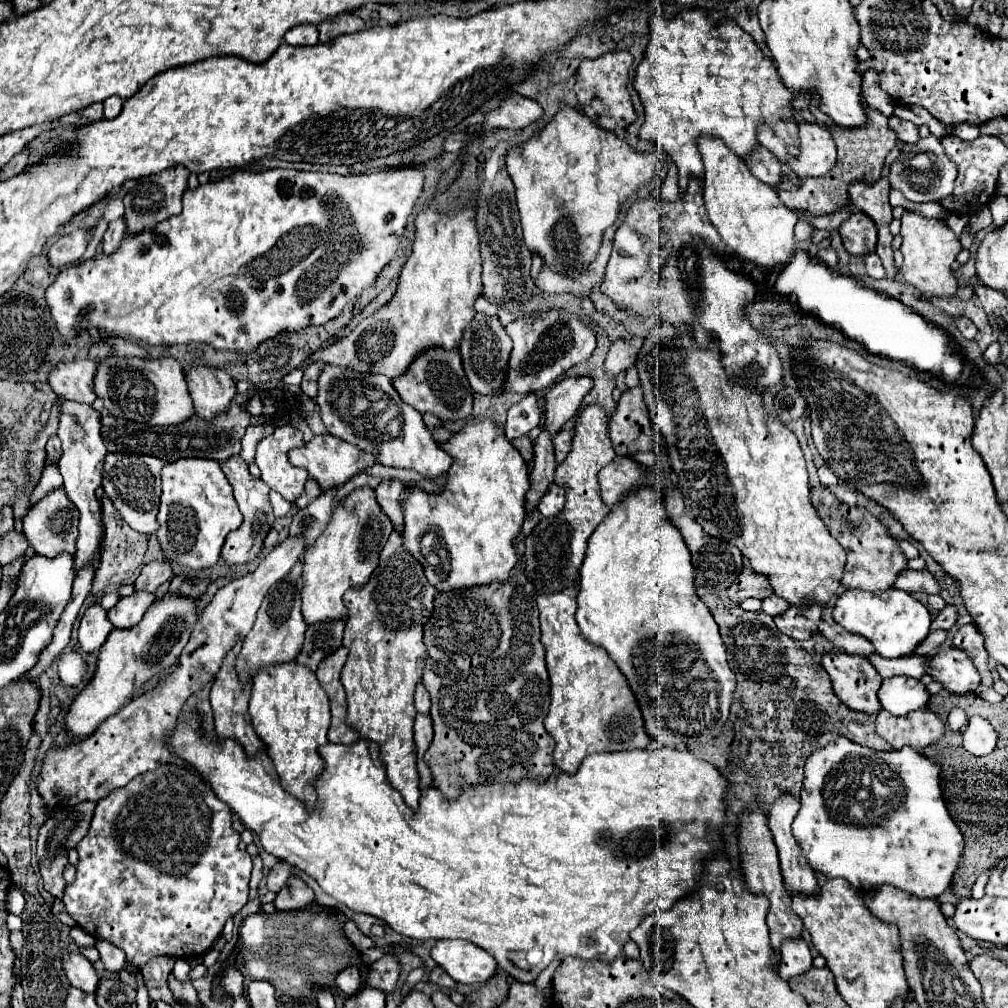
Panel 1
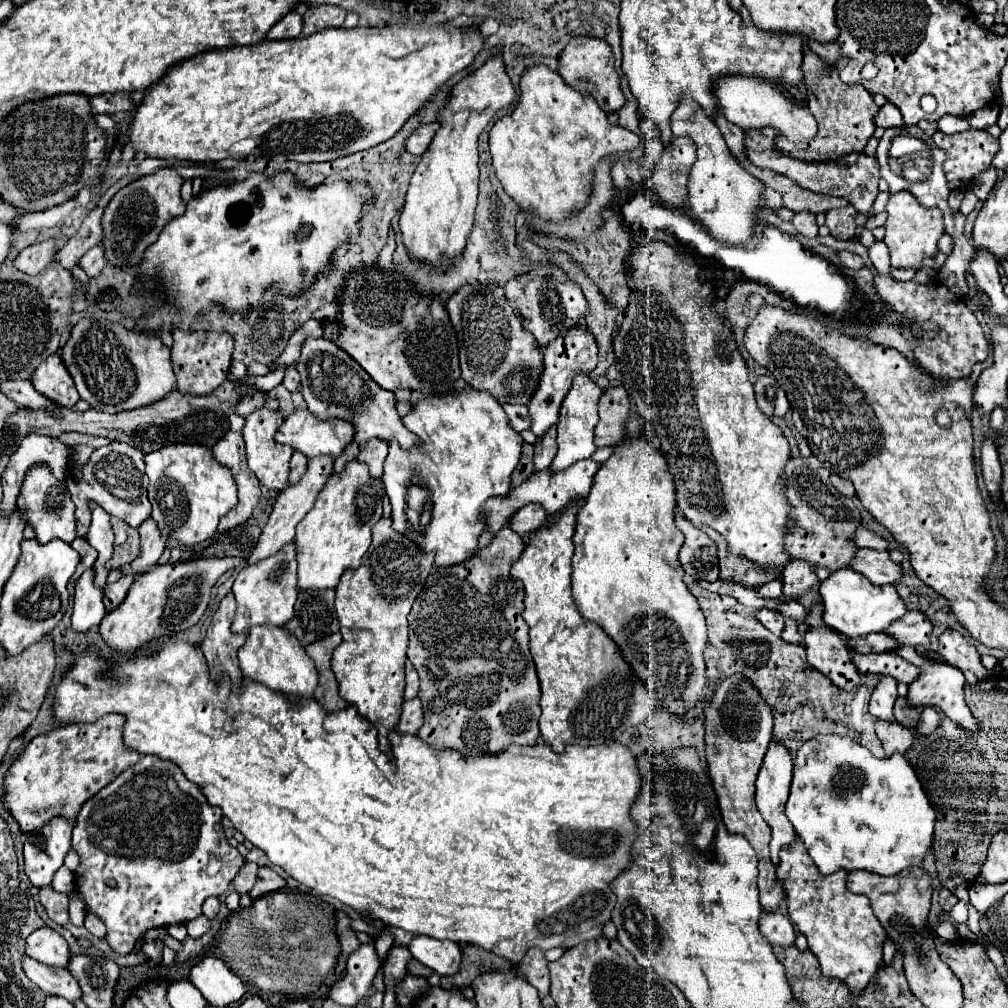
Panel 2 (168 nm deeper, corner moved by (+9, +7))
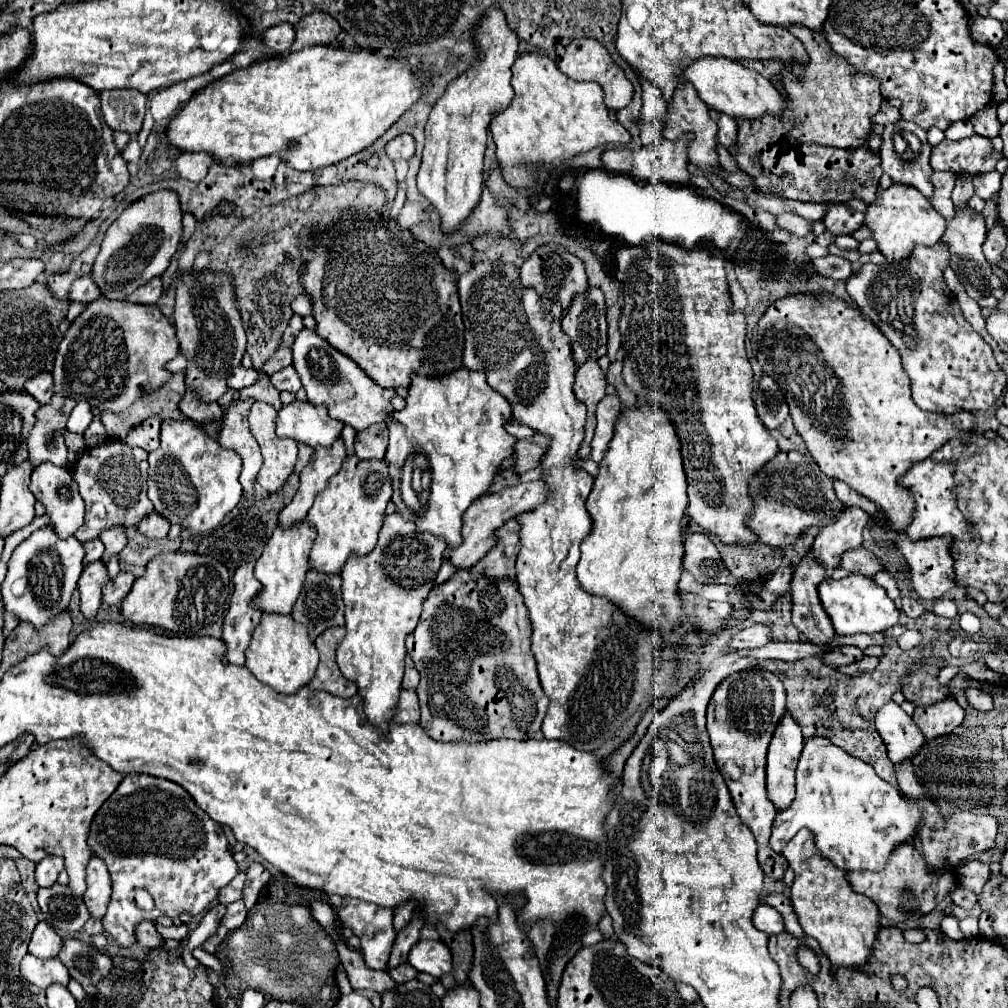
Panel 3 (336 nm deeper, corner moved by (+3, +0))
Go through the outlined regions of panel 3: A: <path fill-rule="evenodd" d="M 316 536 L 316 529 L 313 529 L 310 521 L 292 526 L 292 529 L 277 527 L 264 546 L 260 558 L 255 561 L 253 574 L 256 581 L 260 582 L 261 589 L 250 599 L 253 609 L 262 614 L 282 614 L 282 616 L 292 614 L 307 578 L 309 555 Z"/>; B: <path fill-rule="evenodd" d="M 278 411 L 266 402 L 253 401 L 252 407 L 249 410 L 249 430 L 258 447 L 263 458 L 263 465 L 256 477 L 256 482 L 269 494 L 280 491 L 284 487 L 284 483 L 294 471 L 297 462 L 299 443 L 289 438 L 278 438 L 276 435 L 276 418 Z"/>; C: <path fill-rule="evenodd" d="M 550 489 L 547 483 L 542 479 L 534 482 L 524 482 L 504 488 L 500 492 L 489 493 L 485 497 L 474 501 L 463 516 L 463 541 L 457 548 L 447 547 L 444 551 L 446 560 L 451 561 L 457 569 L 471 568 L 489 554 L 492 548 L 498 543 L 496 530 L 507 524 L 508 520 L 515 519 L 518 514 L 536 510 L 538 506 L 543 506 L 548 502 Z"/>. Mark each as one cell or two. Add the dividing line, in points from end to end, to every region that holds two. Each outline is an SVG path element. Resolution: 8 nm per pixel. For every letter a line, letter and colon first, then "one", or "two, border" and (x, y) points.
A: one
B: one
C: one

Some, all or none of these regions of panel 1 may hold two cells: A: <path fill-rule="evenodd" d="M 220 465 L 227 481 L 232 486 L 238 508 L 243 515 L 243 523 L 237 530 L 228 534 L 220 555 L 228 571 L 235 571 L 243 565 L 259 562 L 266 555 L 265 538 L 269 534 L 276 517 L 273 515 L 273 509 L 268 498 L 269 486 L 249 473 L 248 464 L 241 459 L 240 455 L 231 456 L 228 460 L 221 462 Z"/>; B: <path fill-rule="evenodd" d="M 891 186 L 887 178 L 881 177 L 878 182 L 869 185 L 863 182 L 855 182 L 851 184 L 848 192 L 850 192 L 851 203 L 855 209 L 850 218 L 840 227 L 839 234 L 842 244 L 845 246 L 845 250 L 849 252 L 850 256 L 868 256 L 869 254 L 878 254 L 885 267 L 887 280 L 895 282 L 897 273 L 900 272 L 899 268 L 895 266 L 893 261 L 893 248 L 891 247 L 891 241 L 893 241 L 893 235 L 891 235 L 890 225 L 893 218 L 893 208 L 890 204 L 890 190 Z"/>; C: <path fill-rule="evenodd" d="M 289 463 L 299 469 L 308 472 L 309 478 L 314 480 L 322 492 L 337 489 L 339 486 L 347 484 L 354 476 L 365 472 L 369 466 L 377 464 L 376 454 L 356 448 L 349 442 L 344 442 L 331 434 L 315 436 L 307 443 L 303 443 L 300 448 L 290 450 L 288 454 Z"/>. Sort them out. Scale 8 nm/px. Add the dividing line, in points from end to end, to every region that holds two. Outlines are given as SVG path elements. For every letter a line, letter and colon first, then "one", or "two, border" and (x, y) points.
A: one
B: two, border (855, 210), (866, 213), (874, 223), (877, 233), (875, 250)
C: one

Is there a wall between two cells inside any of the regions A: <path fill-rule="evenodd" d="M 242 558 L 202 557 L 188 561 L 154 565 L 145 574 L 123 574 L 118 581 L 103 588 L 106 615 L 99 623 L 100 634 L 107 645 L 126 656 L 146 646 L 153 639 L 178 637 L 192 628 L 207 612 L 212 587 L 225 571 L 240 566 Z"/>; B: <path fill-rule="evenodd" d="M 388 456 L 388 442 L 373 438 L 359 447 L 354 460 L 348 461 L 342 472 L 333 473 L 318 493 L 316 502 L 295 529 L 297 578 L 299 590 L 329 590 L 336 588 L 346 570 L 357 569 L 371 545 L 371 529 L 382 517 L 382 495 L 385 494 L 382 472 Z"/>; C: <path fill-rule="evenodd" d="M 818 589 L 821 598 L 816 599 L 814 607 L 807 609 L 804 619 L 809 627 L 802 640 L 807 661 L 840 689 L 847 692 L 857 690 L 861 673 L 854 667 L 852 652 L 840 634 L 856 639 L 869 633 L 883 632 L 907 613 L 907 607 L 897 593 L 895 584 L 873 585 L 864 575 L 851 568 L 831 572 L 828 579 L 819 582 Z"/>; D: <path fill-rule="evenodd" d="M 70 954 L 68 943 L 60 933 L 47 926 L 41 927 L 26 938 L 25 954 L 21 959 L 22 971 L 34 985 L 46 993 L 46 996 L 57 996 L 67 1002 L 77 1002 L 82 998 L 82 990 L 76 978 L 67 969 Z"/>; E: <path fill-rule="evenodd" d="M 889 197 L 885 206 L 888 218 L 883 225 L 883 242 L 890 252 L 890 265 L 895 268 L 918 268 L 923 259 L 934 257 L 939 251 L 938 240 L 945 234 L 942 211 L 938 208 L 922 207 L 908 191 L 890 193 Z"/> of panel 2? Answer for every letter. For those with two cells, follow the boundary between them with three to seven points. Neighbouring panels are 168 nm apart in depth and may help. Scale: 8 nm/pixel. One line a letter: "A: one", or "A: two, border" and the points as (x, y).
A: two, border (135, 575), (123, 599), (107, 612)
B: two, border (355, 459), (364, 462), (369, 472), (374, 477), (380, 478)
C: two, border (821, 598), (822, 620), (839, 634)
D: two, border (25, 954), (47, 965), (64, 966), (66, 968)
E: one

